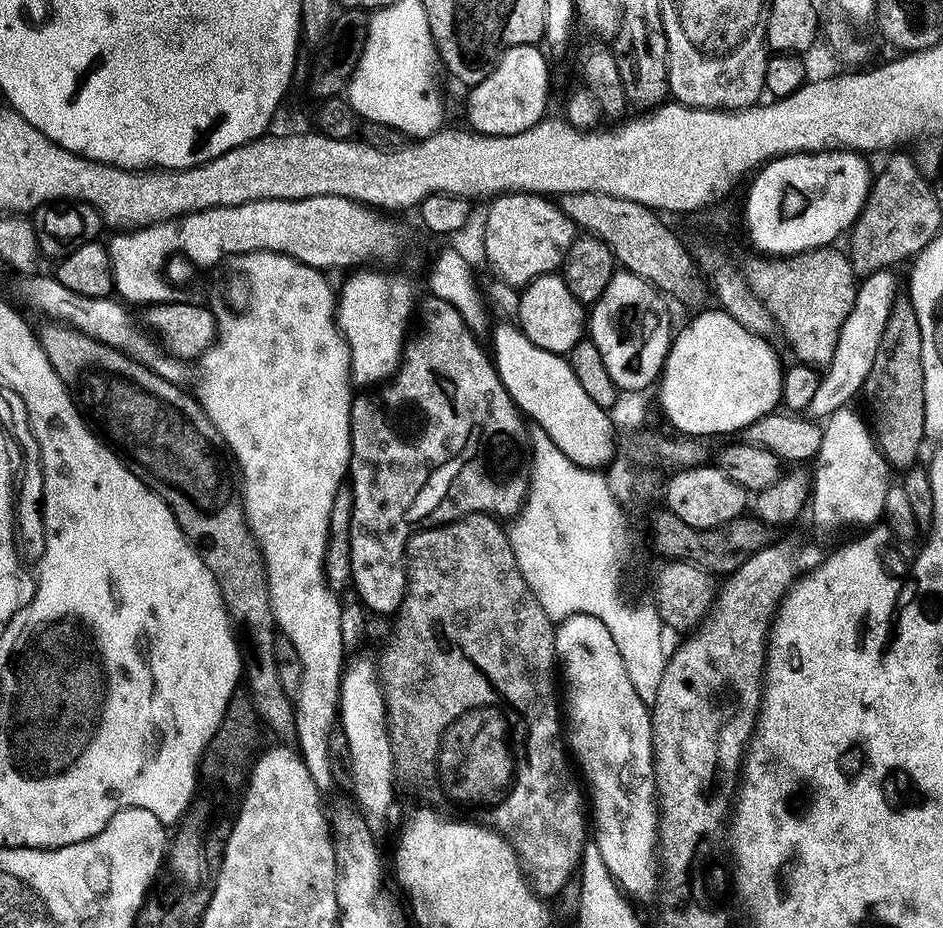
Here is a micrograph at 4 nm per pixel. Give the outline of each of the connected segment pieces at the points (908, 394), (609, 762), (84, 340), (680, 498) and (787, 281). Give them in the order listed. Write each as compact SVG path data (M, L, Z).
M897 299L882 334L881 346L874 357L874 364L867 374L862 389L862 399L868 403L872 414L870 429L878 449L893 469L907 470L917 463L922 440L925 441L926 394L924 393L924 371L922 370L922 330L918 326L916 312L907 299Z
M572 614L556 627L555 652L566 684L564 701L564 740L571 752L594 814L594 843L624 894L633 901L648 900L660 890L659 797L656 794L656 768L653 762L652 717L649 707L638 696L630 674L622 662L621 651L609 628L596 615Z
M48 322L45 324L45 328L42 330L39 329L38 332L40 345L44 347L46 354L50 358L50 366L54 366L54 374L58 374L58 378L62 378L62 382L67 388L78 380L78 372L82 368L86 368L90 364L92 366L94 364L100 364L104 368L110 368L110 370L116 370L116 372L134 376L134 380L140 382L144 388L156 392L162 398L168 398L168 402L174 402L174 406L178 406L178 408L196 408L200 404L199 399L193 393L191 396L190 393L183 392L185 389L181 385L160 377L154 370L144 364L140 364L136 359L132 359L127 353L96 341L92 337L87 337L86 334L80 333L78 329L71 328L65 323Z
M701 466L682 468L667 477L664 485L663 503L667 511L678 514L682 522L691 528L717 528L720 524L728 524L745 515L750 504L748 489L738 486L719 466Z
M836 246L813 248L796 256L756 259L760 260L748 264L748 286L772 315L775 327L778 332L780 328L785 342L792 347L795 359L801 364L829 365L858 287L851 259L845 253L843 256Z

